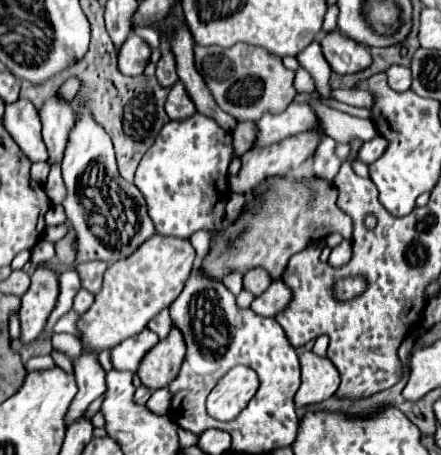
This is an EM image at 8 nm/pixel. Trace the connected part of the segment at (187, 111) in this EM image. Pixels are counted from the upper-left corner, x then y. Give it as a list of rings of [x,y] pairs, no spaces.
[[[176,81],[176,85],[170,89],[164,109],[166,109],[170,119],[182,119],[182,117],[190,117],[196,113],[196,107],[190,101],[190,97],[180,81]]]

